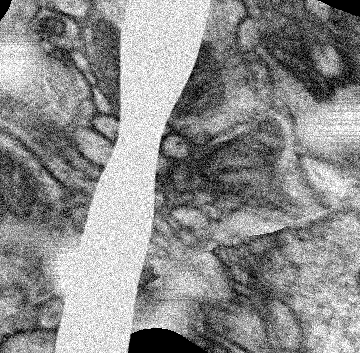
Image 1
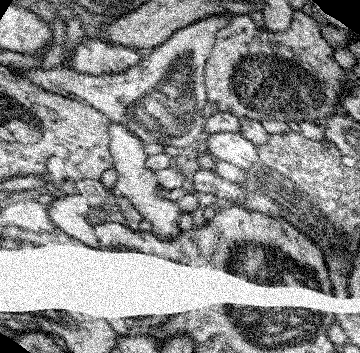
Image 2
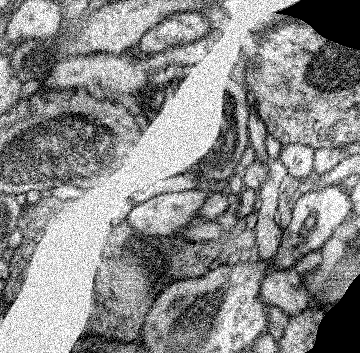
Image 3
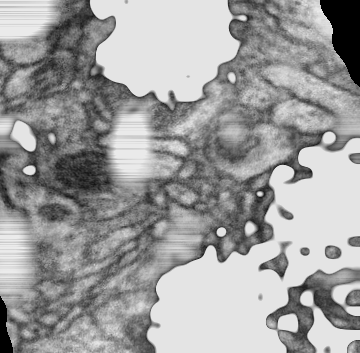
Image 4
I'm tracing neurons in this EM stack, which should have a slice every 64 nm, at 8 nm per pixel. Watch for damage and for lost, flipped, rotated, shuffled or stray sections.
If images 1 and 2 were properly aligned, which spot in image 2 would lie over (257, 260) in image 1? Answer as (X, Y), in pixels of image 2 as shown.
(97, 198)

